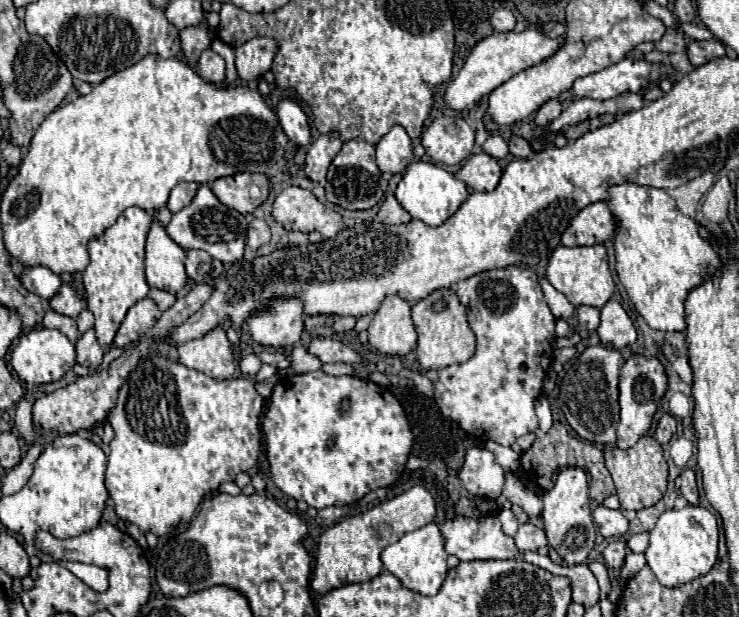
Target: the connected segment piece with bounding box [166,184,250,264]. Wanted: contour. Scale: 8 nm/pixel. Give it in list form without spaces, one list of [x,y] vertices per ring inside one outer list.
[[[202,184],[192,204],[172,214],[172,220],[166,226],[166,232],[184,250],[206,250],[212,258],[218,258],[224,264],[234,264],[244,254],[248,224],[250,224],[248,216],[224,206],[214,196],[214,192],[206,184]]]

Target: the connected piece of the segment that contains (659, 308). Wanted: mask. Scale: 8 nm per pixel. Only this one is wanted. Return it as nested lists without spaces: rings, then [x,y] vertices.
[[[634,182],[614,184],[608,188],[610,200],[606,202],[614,220],[614,250],[616,272],[630,296],[638,314],[654,328],[662,332],[682,332],[684,324],[684,300],[686,294],[706,282],[710,272],[722,266],[714,246],[708,238],[700,236],[696,222],[684,216],[672,196],[666,190],[640,186]]]

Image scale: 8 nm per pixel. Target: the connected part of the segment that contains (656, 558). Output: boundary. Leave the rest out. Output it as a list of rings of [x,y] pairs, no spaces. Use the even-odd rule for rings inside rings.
[[[686,504],[682,510],[666,510],[654,530],[650,532],[650,546],[646,550],[646,560],[658,582],[668,588],[682,586],[694,578],[706,576],[718,554],[718,522],[714,514],[702,506]]]

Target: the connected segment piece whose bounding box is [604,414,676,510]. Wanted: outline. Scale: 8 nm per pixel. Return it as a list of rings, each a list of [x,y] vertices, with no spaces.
[[[664,414],[658,422],[658,428],[652,436],[642,436],[632,448],[620,450],[620,448],[606,448],[604,458],[606,458],[606,468],[612,474],[612,480],[616,484],[616,492],[620,498],[620,506],[624,510],[642,510],[648,506],[654,506],[666,492],[666,480],[668,480],[668,464],[662,454],[662,446],[670,442],[670,438],[676,434],[676,420],[670,414]]]

